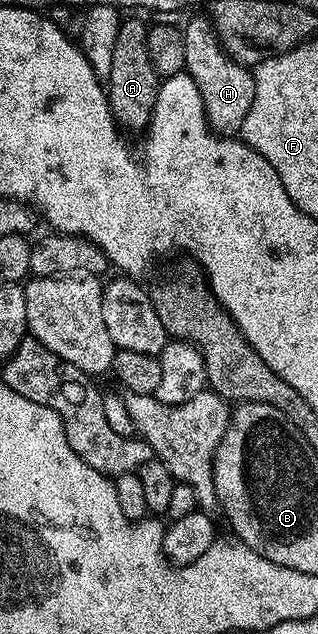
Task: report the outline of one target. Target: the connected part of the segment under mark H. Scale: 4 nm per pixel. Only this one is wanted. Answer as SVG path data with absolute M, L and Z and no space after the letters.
M195 17L184 24L185 37L185 67L184 72L193 78L201 93L205 105L207 123L217 135L235 137L240 134L245 125L245 117L249 115L256 97L255 76L252 70L228 57L227 51L220 45L215 28L206 17Z

